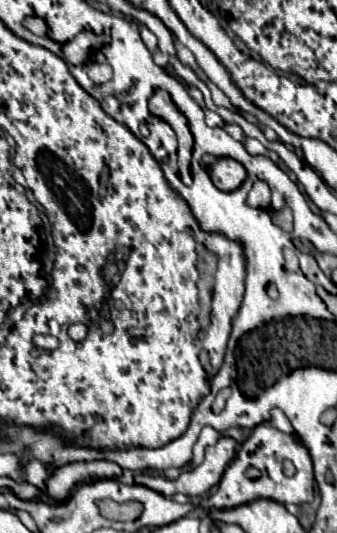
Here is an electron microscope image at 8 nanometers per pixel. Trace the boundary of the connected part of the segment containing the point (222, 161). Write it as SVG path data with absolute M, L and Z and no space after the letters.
M219 158L211 166L211 180L219 190L237 190L247 178L247 170L233 158Z

